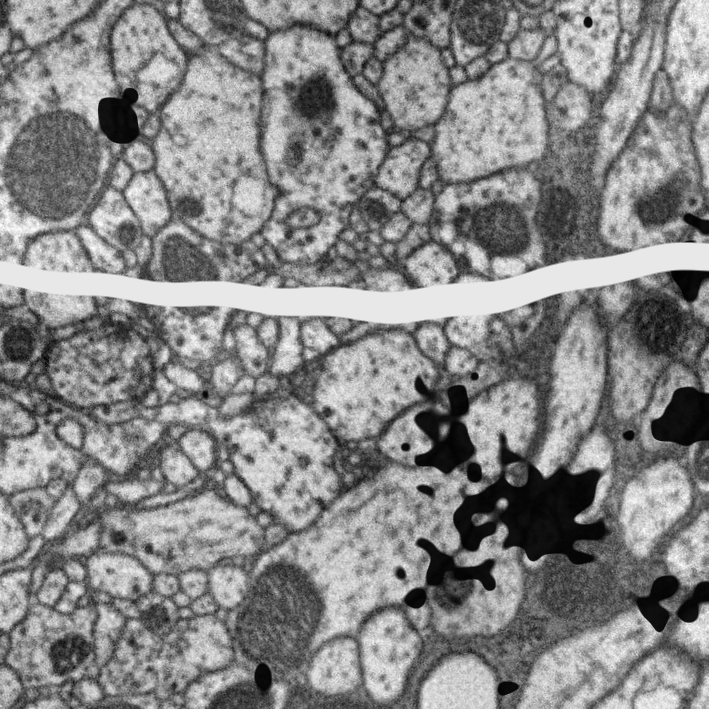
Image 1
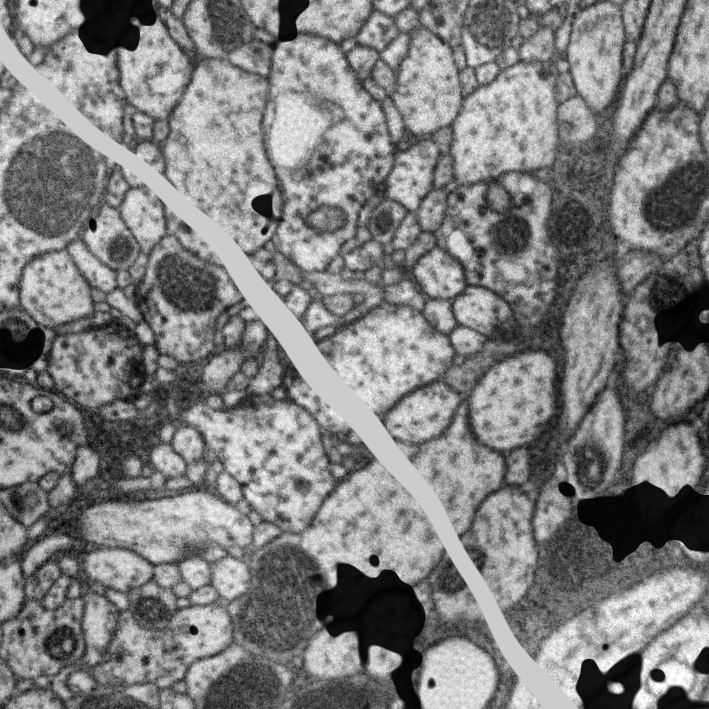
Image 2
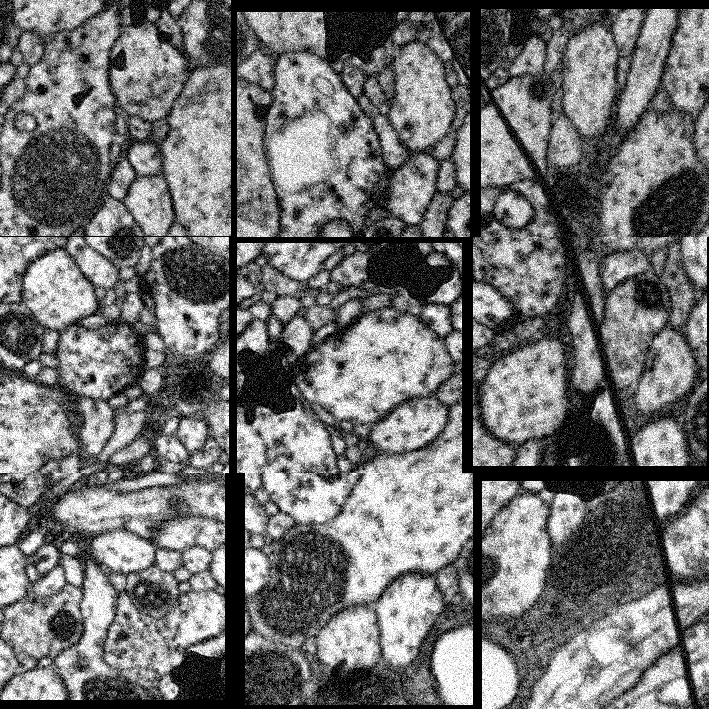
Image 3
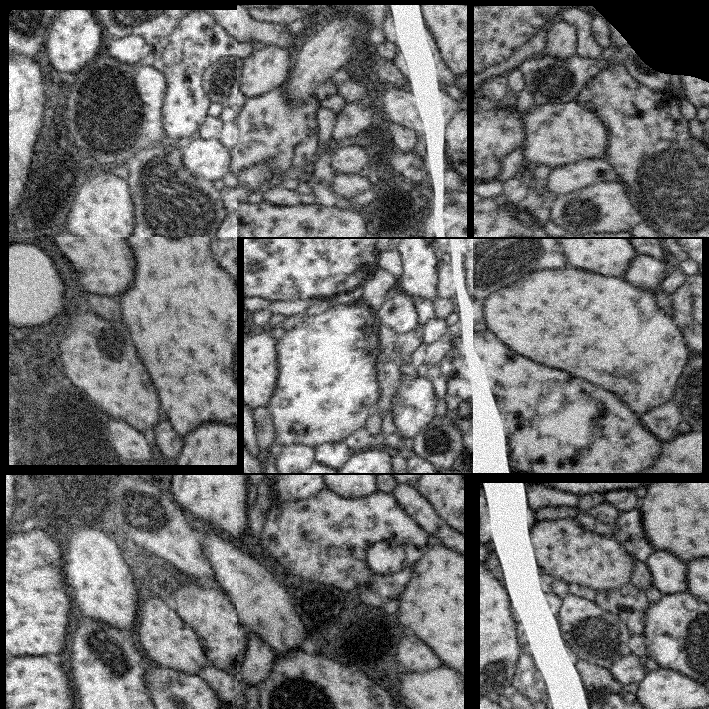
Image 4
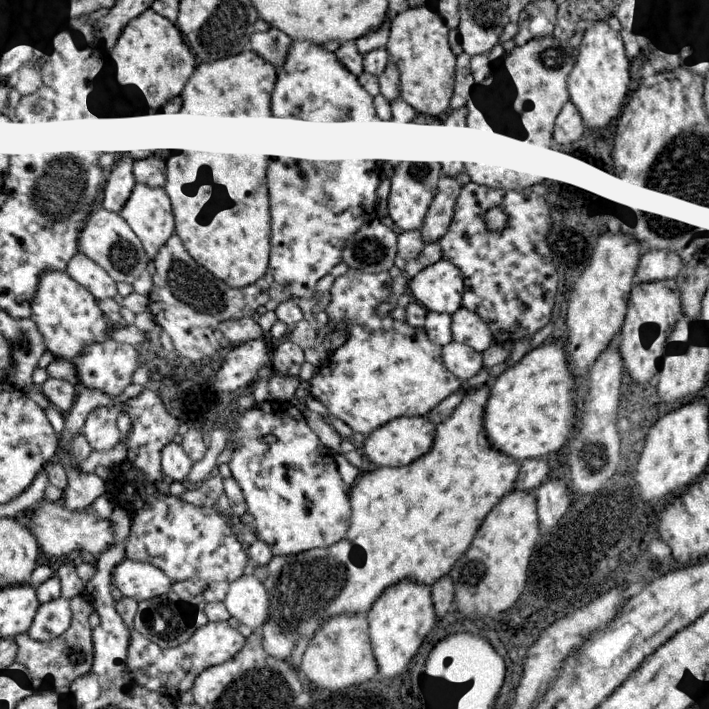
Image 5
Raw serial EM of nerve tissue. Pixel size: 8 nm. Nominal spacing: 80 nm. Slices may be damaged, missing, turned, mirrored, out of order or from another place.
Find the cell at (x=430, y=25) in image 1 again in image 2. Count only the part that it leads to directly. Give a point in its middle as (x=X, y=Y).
(x=446, y=15)

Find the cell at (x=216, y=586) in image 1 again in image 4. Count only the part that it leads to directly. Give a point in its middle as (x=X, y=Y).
(x=204, y=160)

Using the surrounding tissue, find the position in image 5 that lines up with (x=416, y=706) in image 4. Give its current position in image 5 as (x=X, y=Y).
(x=615, y=96)

